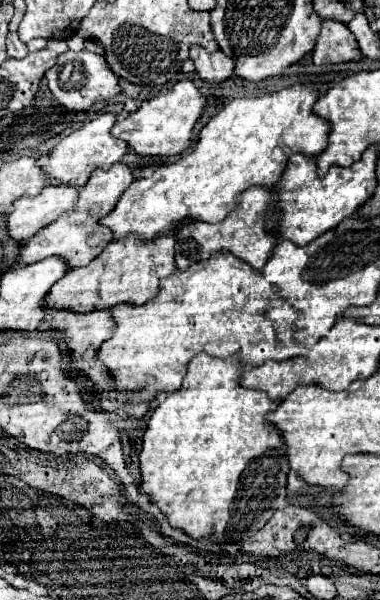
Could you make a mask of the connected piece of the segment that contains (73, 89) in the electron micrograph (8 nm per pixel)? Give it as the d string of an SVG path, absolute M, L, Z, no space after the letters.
M67 51L57 57L57 65L45 73L55 99L69 111L87 111L99 99L111 99L119 93L119 79L107 67L107 61L91 51Z

